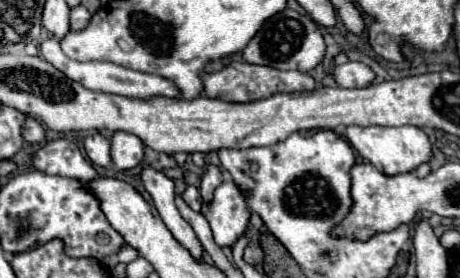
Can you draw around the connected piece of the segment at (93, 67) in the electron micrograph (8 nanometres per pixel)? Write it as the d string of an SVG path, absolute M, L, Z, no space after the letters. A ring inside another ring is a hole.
M54 37L42 41L38 49L40 49L40 55L42 55L50 65L58 67L58 71L62 71L68 79L74 79L74 81L82 83L86 89L92 89L92 91L106 91L106 93L114 93L114 95L126 95L126 97L132 97L132 99L154 99L154 97L178 99L178 97L180 97L178 87L176 87L172 81L164 79L164 77L158 77L158 75L152 75L152 73L140 73L140 71L126 69L126 67L114 65L114 63L104 63L104 61L88 61L88 63L74 61L74 59L70 59L70 57L64 55L64 51L60 49L58 39L54 39Z

